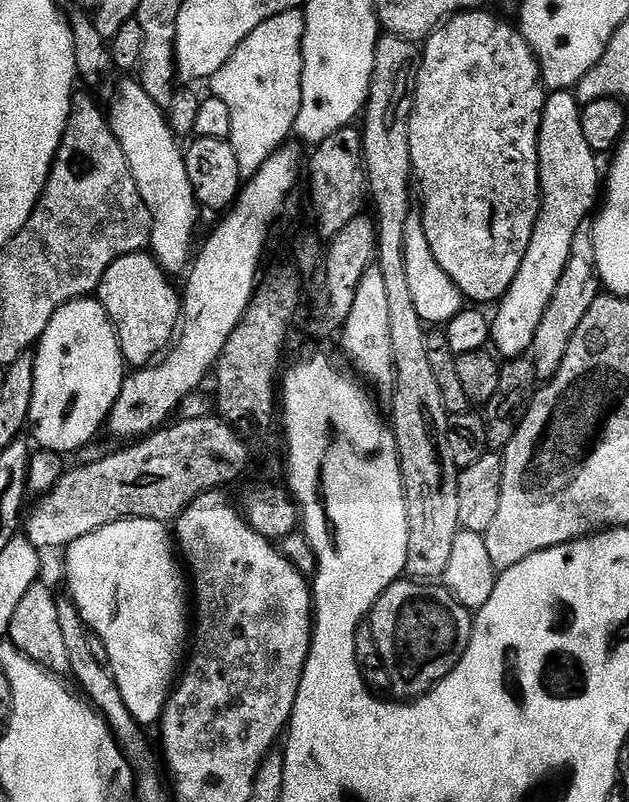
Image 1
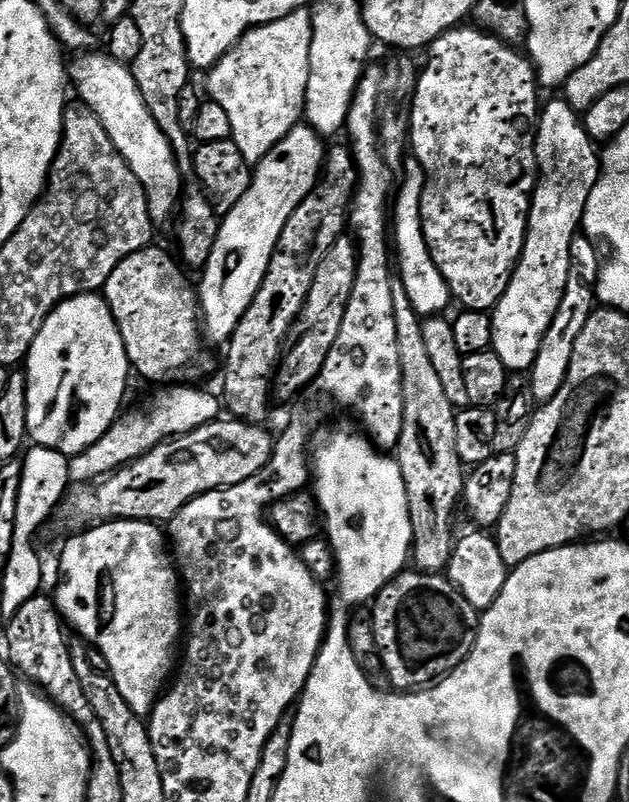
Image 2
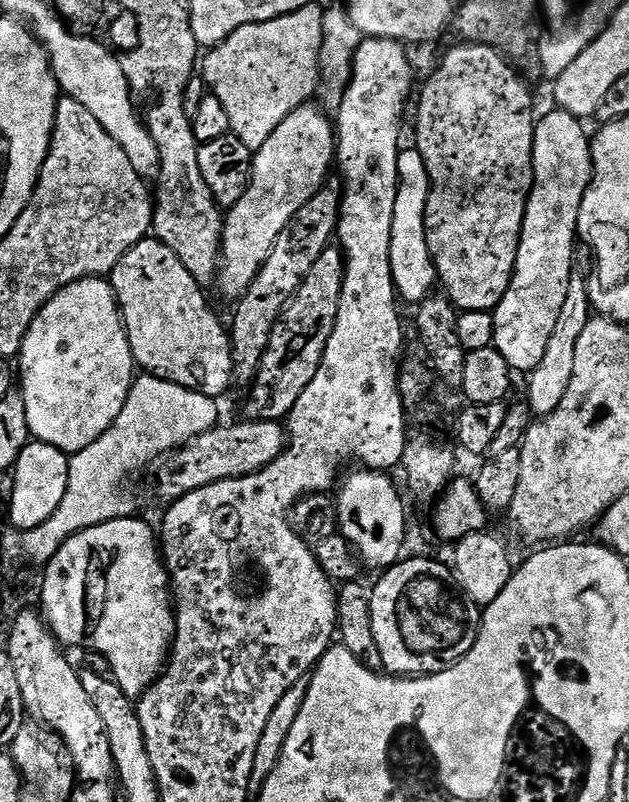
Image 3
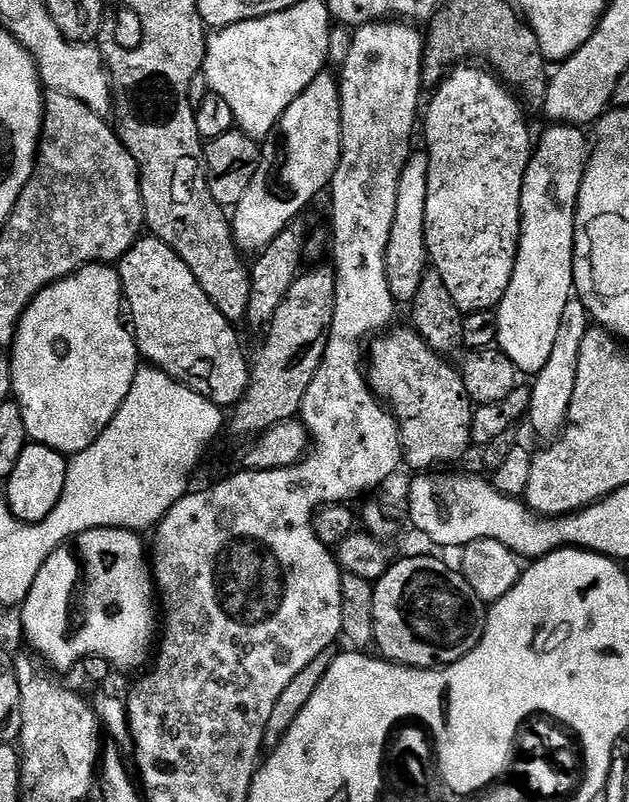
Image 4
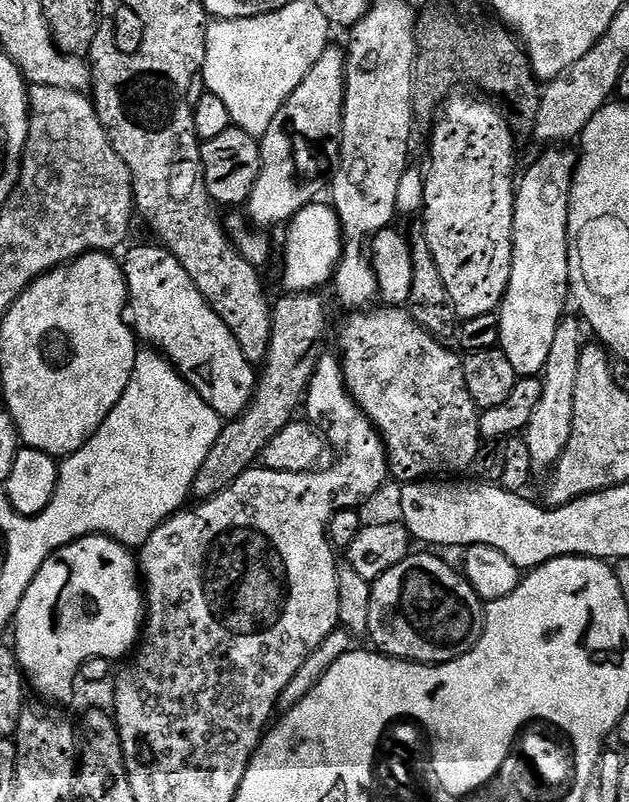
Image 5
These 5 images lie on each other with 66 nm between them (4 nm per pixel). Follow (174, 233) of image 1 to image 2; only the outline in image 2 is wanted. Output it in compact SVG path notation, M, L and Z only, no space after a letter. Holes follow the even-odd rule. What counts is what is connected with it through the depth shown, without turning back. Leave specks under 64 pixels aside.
M88 50L77 56L80 57L70 64L70 84L75 95L77 92L80 95L77 97L99 118L106 134L110 134L110 142L114 142L122 158L126 158L130 170L134 170L134 178L142 182L153 221L157 225L166 223L172 215L172 219L177 215L181 207L185 177L166 134L142 98L142 90L131 67L119 64L115 58L100 50Z

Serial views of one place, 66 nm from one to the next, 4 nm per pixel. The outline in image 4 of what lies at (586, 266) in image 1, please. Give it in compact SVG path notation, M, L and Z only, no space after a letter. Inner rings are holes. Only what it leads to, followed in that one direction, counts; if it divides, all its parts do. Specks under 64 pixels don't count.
M578 298L569 300L566 310L562 310L562 323L558 326L558 334L554 338L554 350L546 361L546 366L534 376L530 384L532 397L528 407L527 423L532 423L532 428L544 439L544 442L551 441L564 431L564 425L568 423L568 407L570 398L574 398L574 382L578 382L578 354L582 350L582 338L586 338L590 327L590 317L584 308L584 304Z

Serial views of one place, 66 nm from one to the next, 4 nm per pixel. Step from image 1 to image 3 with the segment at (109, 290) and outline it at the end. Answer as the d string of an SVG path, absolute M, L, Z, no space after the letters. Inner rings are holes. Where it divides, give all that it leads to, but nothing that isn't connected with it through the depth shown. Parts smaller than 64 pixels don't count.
M155 238L140 240L120 259L118 266L114 266L110 273L110 283L116 291L120 319L124 322L132 359L137 369L213 398L220 398L220 395L234 384L236 367L232 357L232 337L229 329L225 321L223 324L216 317L215 310L208 305L208 300L204 297L205 289L194 278L194 274L190 274L190 270L182 266L178 254L174 254L170 246Z

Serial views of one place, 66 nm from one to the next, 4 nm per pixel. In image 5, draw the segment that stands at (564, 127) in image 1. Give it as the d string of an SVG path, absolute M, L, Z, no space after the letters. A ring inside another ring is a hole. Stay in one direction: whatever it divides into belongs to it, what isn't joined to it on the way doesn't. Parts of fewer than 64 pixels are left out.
M552 146L533 162L528 168L528 173L521 175L518 180L516 189L516 205L514 206L514 226L512 227L512 273L510 274L510 282L508 289L504 295L504 302L498 309L500 317L500 348L506 353L510 364L514 366L514 370L519 377L536 376L543 373L546 362L549 360L551 343L554 342L554 330L558 330L561 320L566 315L564 303L570 300L570 285L568 282L568 211L570 210L570 202L572 201L572 177L576 174L576 166L578 156L575 151L567 152L567 147Z

